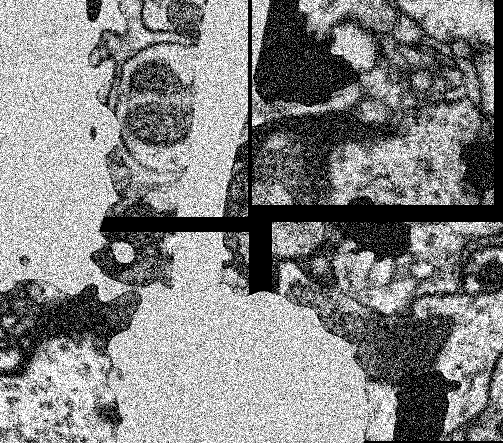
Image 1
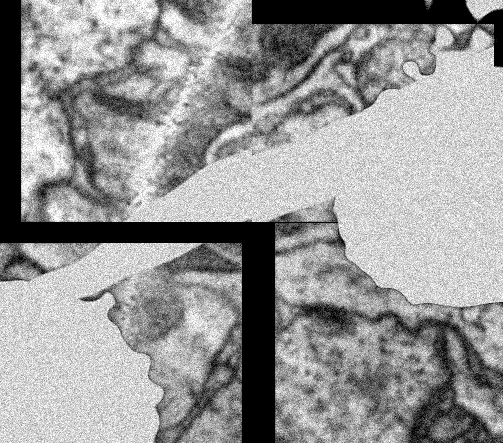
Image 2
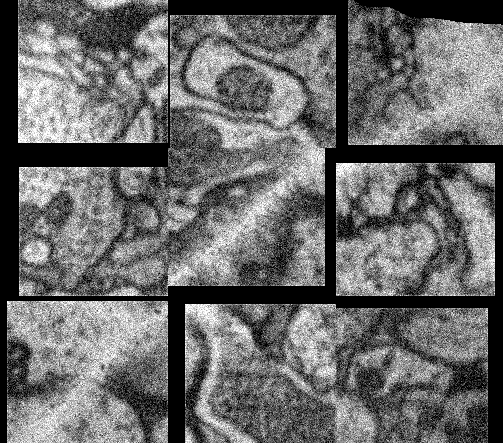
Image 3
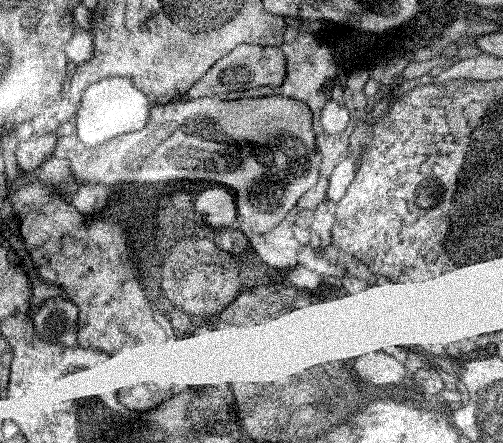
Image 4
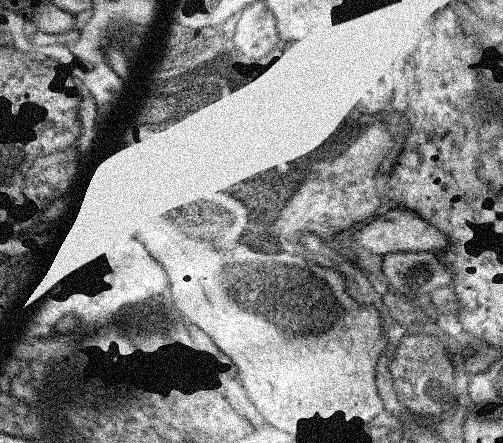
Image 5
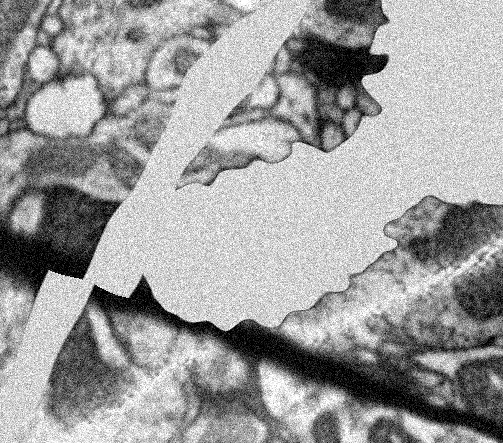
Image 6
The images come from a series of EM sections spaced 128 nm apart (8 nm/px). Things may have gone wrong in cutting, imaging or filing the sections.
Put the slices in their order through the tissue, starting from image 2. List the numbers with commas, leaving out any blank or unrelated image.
2, 5, 3, 1, 4, 6

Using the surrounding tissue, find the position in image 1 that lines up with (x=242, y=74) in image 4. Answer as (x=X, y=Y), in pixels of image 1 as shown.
(x=176, y=15)

